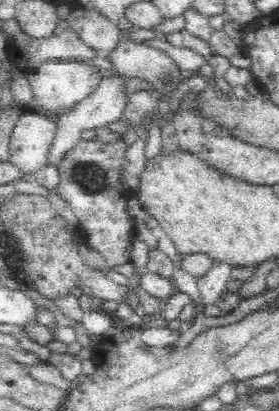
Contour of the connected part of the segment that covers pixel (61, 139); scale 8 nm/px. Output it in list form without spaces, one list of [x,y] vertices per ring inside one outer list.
[[[119,76],[114,80],[101,80],[95,92],[91,92],[87,98],[84,98],[79,104],[76,104],[73,110],[61,113],[55,119],[55,136],[53,137],[47,158],[42,166],[52,166],[57,169],[57,166],[65,160],[65,154],[81,142],[81,132],[83,130],[95,130],[95,128],[107,126],[110,122],[115,122],[115,120],[122,118],[124,108],[128,102],[127,96],[125,96],[125,93],[122,91],[123,89],[121,89],[125,79]]]

